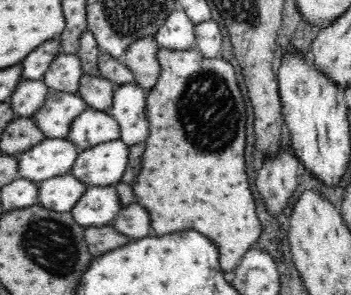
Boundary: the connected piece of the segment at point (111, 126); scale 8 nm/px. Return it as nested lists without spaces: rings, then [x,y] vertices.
[[[87,107],[70,126],[68,140],[80,150],[111,140],[120,140],[118,123],[112,115]]]

